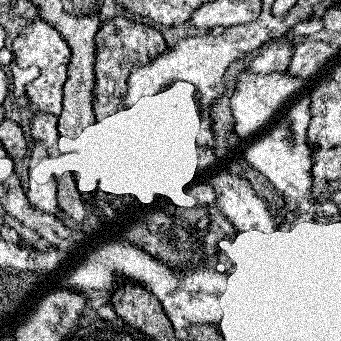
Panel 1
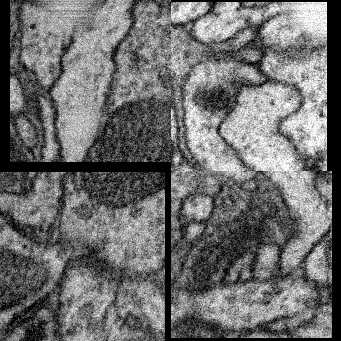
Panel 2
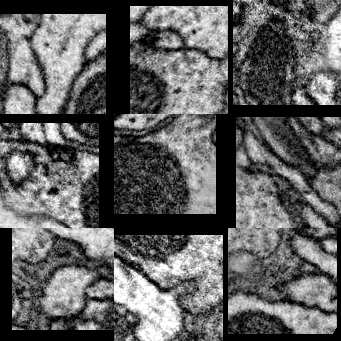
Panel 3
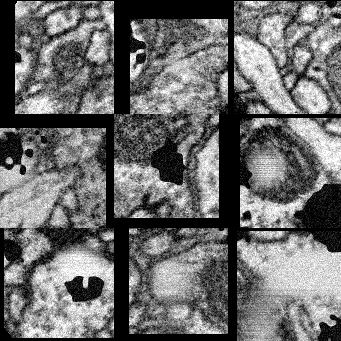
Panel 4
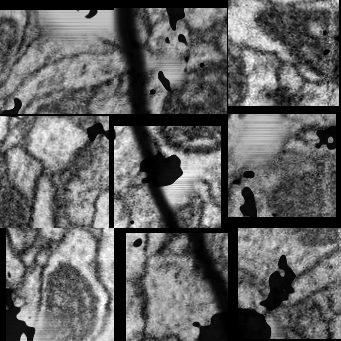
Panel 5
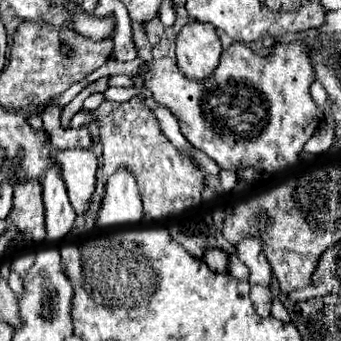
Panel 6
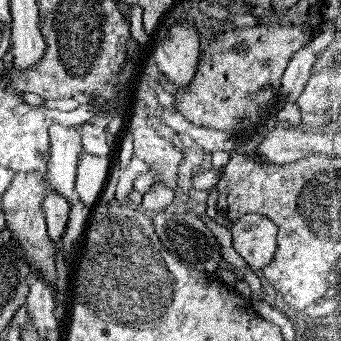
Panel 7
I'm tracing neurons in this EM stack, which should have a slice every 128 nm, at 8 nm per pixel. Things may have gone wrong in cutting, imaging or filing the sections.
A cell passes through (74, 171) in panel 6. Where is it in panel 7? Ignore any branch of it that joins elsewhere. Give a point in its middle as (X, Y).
(94, 171)

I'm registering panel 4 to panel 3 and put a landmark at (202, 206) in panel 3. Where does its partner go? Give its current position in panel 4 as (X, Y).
(100, 200)

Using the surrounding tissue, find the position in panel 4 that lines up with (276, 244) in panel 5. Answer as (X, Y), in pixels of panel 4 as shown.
(202, 293)

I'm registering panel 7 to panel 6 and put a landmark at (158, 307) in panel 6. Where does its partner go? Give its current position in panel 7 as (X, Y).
(156, 310)

